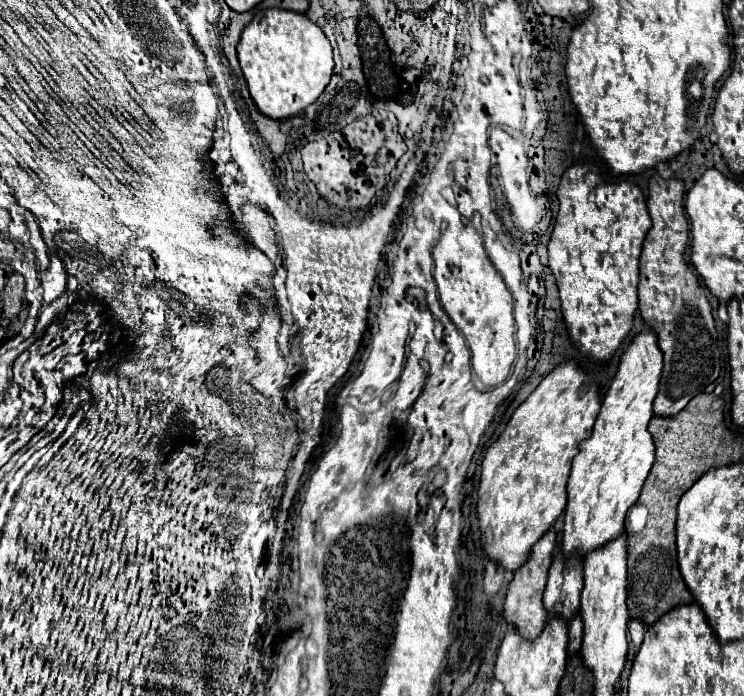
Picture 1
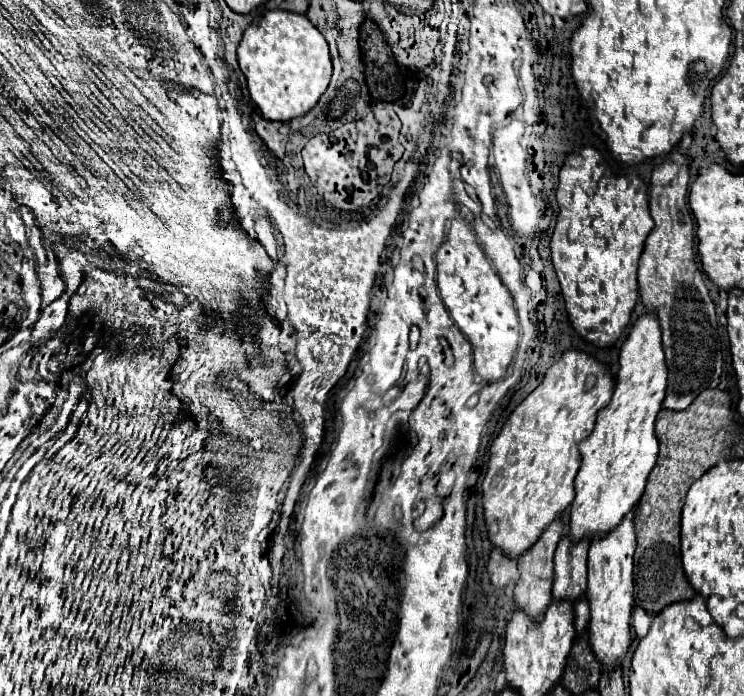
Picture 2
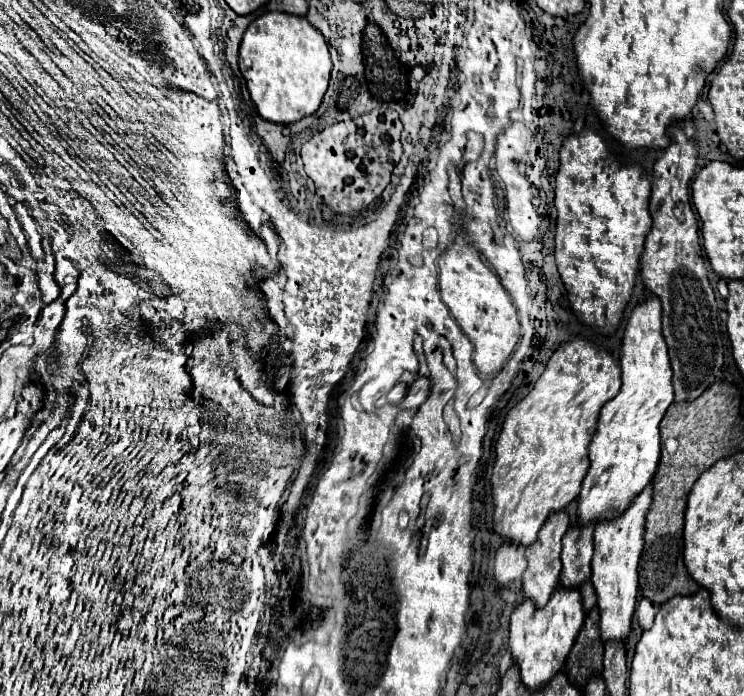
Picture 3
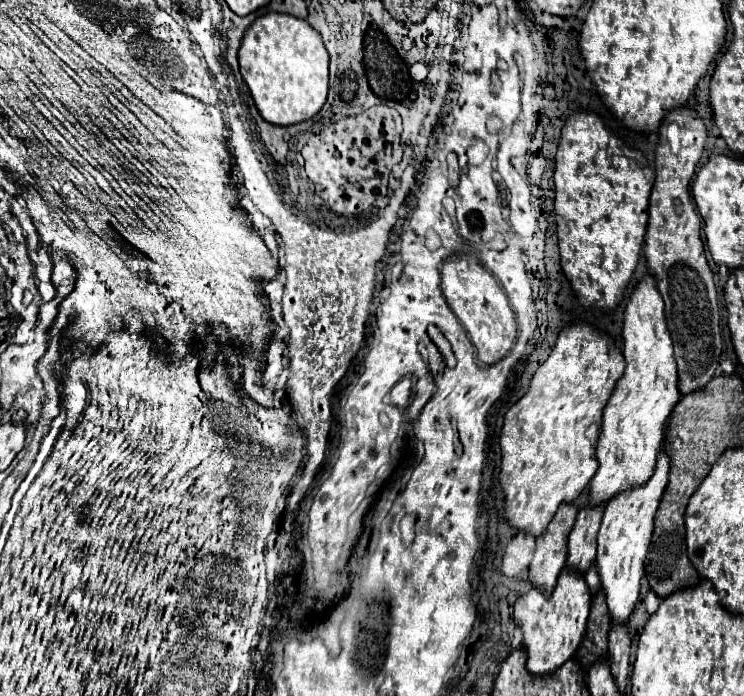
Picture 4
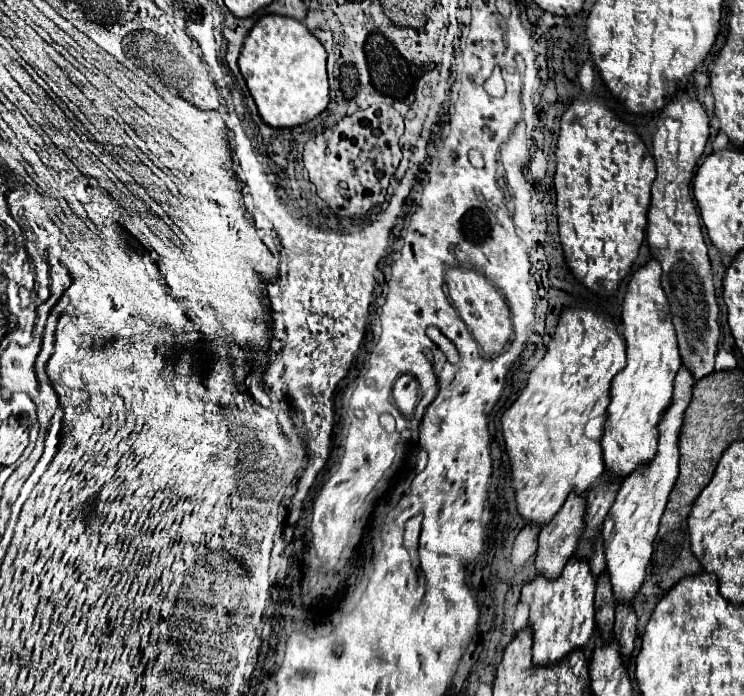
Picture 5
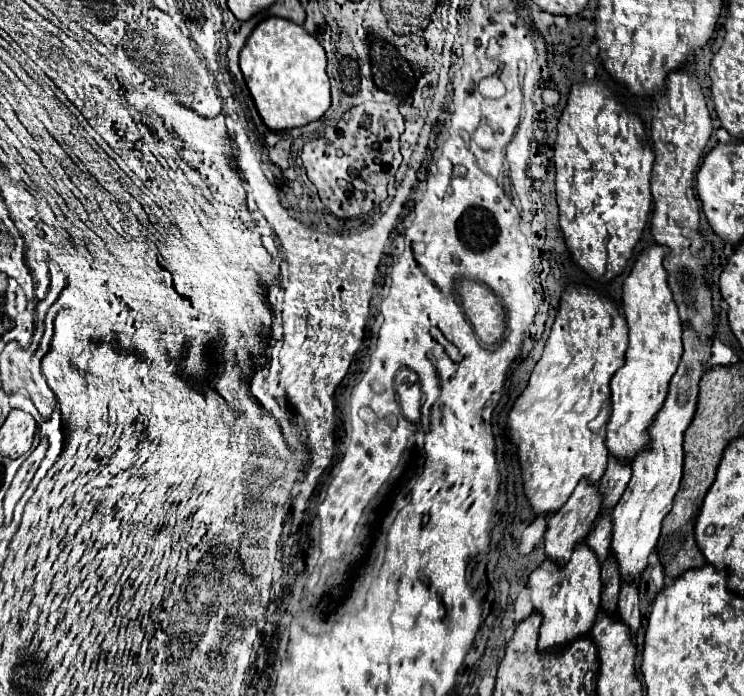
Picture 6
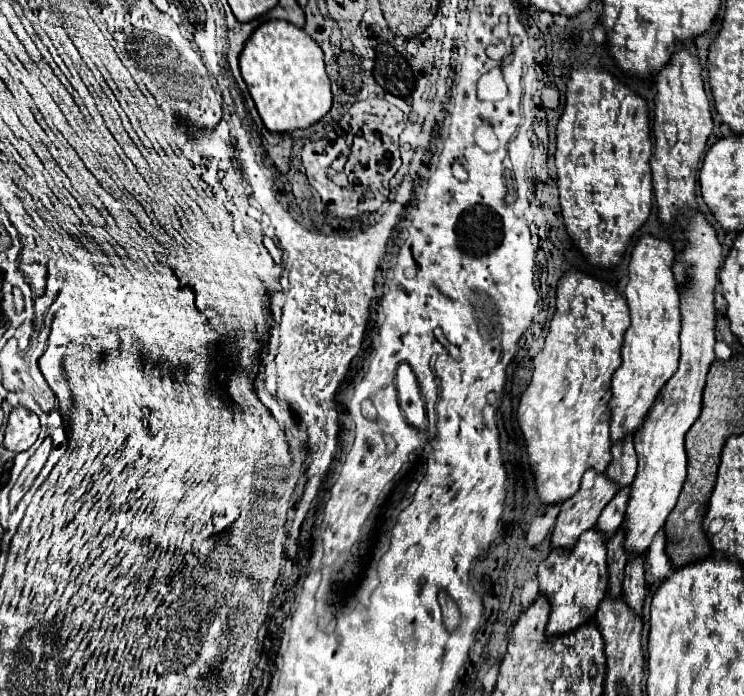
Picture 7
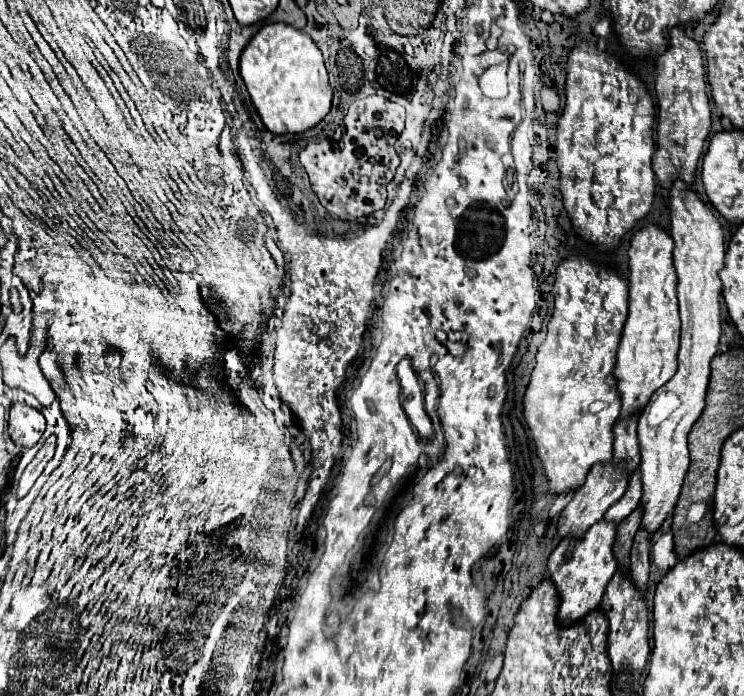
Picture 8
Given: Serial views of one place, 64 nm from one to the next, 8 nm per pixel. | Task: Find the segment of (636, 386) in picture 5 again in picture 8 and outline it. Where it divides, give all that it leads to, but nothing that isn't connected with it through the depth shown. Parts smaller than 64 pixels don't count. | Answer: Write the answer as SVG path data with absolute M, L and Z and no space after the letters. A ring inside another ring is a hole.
M646 226L638 230L632 236L630 242L630 280L628 280L628 292L630 292L630 312L628 320L624 324L620 348L618 348L618 362L614 368L616 376L616 390L620 392L620 416L618 420L624 420L624 416L632 416L632 412L640 414L644 406L648 404L650 396L666 384L676 374L676 354L678 354L678 338L680 338L680 316L678 316L678 298L676 298L676 272L672 262L672 250L674 242L668 232L664 232L658 226Z

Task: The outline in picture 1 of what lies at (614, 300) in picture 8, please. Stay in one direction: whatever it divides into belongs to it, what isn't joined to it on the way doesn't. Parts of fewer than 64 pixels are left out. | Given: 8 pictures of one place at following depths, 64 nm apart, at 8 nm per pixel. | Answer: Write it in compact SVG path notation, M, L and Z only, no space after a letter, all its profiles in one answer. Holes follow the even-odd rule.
M564 362L556 366L536 386L536 390L516 408L502 436L486 450L478 484L476 516L480 522L482 548L488 560L492 560L508 572L516 572L528 560L532 546L552 528L554 520L564 512L566 480L570 474L572 458L576 456L580 442L592 434L592 426L602 402L598 386L584 384L586 378L588 374L580 370L576 362Z

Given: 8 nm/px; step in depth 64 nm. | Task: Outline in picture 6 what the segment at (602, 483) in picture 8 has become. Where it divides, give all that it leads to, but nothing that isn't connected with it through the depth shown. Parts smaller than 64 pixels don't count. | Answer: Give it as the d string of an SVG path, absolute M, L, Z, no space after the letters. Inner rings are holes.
M580 480L580 484L574 488L572 496L568 498L568 502L550 516L546 532L544 532L544 554L548 560L552 560L554 564L560 564L560 568L568 562L568 556L572 556L572 548L584 540L588 536L588 532L592 530L592 524L596 520L600 512L600 494L596 490L596 486L588 484L588 480Z

